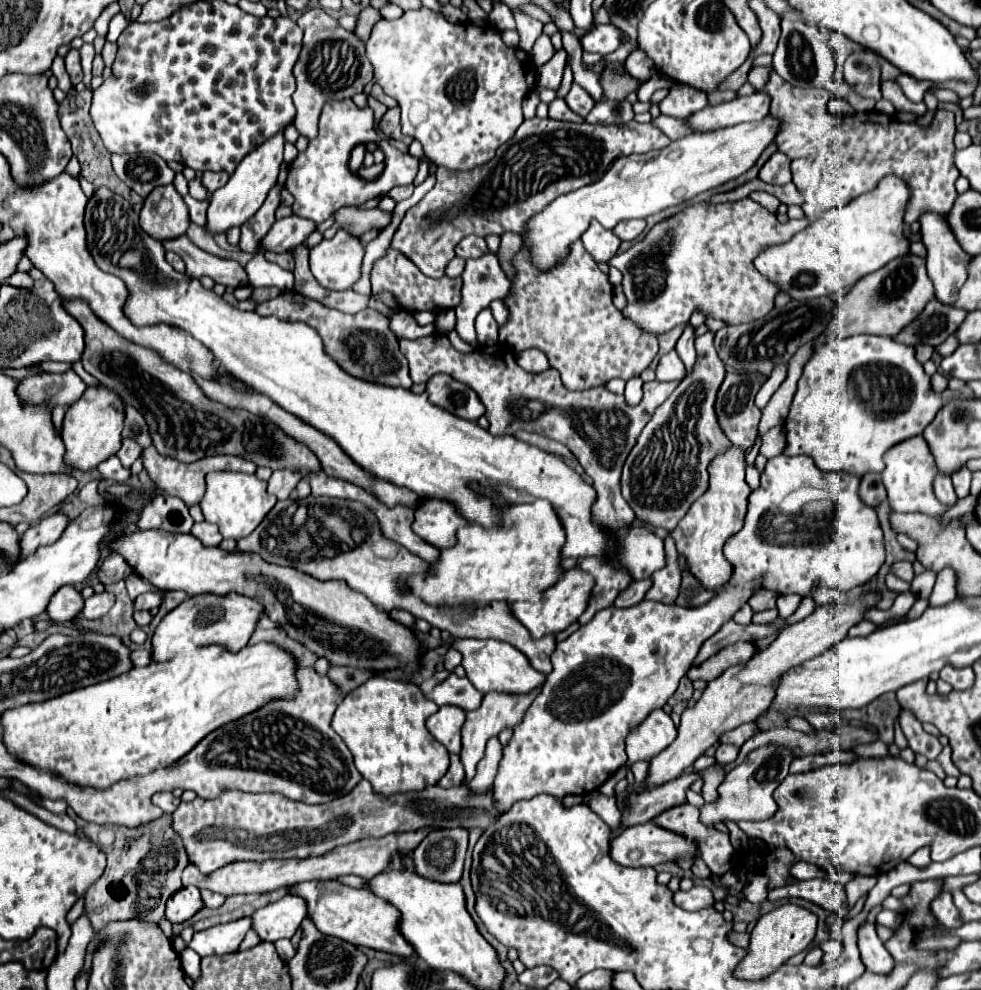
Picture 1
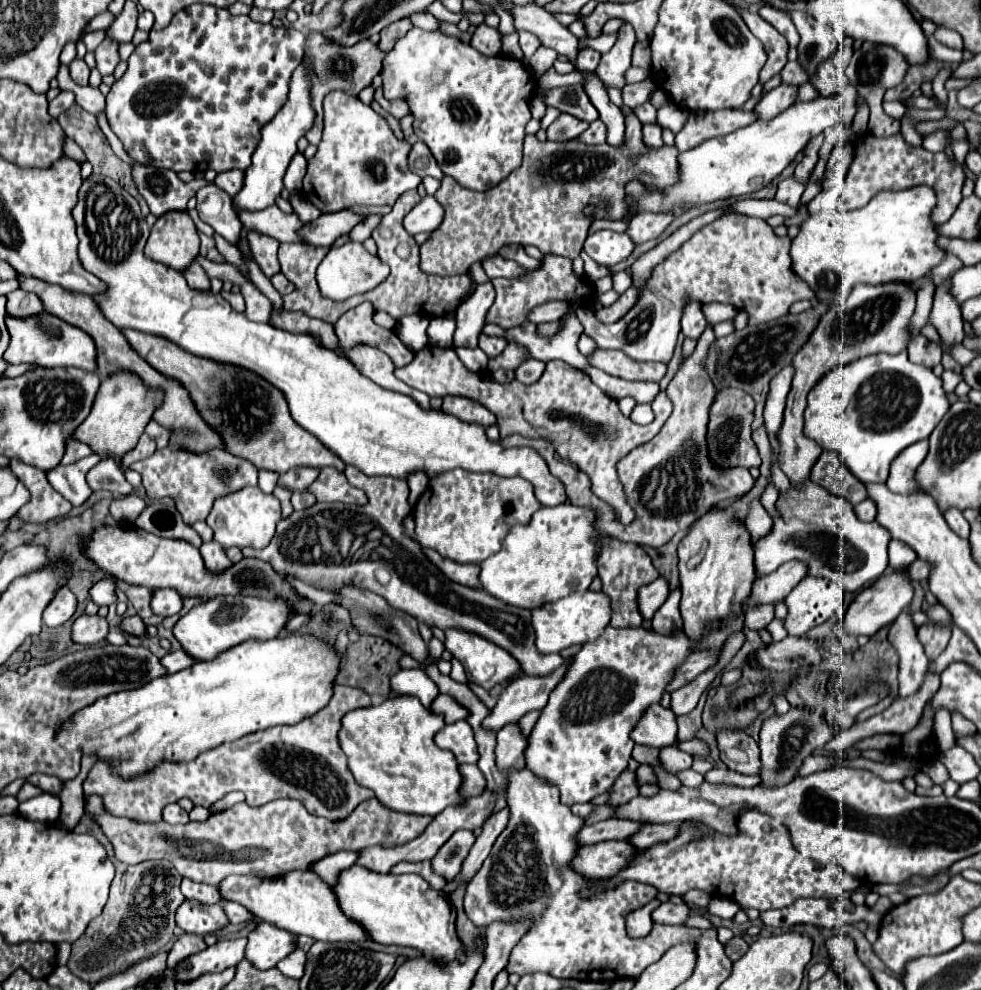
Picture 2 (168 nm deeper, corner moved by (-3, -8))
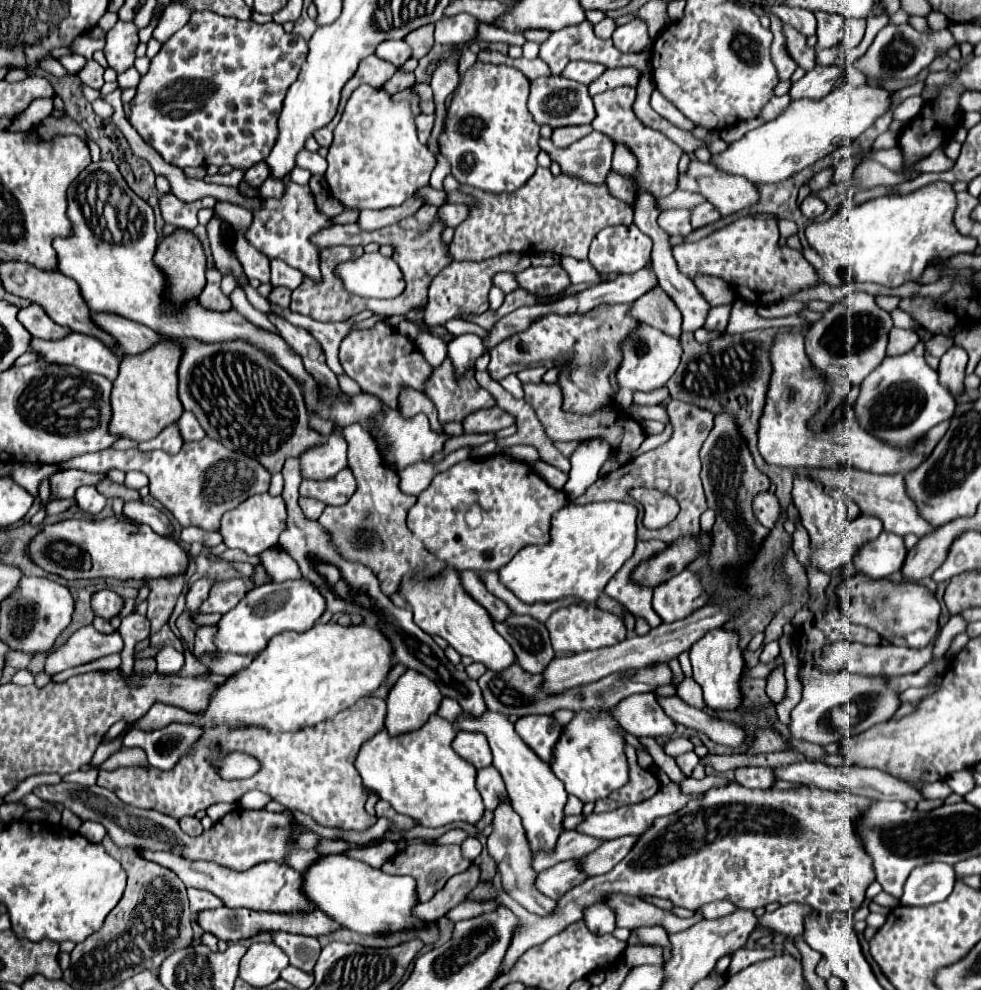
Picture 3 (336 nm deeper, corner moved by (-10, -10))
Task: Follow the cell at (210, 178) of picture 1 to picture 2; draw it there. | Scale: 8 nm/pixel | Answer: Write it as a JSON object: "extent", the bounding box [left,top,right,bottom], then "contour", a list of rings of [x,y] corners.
{"extent":[213,170,243,196],"contour":[[[241,170],[221,172],[221,174],[217,174],[217,178],[215,178],[213,184],[219,186],[221,190],[225,190],[229,196],[233,196],[233,192],[239,192],[239,188],[241,188],[241,176],[243,176]]]}

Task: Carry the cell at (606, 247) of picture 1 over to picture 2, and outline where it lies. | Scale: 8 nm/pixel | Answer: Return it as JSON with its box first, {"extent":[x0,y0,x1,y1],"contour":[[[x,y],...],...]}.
{"extent":[583,230,635,266],"contour":[[[599,230],[585,240],[583,250],[603,266],[615,266],[617,262],[625,260],[633,252],[635,244],[629,236],[613,232],[613,230]]]}

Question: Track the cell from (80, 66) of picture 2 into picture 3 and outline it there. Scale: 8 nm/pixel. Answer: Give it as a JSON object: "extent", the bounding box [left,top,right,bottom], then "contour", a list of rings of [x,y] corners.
{"extent":[78,60,104,90],"contour":[[[88,60],[88,64],[78,72],[78,76],[86,86],[90,86],[94,90],[100,90],[102,84],[104,84],[104,78],[102,78],[104,76],[104,68],[96,60]]]}

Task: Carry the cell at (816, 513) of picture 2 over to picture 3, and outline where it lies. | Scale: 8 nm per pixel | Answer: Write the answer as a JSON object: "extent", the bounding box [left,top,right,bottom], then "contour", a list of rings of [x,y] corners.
{"extent":[852,532,908,578],"contour":[[[882,532],[880,540],[862,546],[862,550],[858,550],[852,562],[858,572],[870,578],[888,578],[902,570],[906,554],[908,550],[904,546],[902,536]]]}

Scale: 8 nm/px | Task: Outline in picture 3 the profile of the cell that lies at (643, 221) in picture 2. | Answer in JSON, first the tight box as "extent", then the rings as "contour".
{"extent":[658,210,692,236],"contour":[[[666,210],[658,216],[660,228],[668,230],[668,234],[676,236],[676,234],[690,234],[692,232],[692,224],[690,224],[690,212],[688,210]]]}

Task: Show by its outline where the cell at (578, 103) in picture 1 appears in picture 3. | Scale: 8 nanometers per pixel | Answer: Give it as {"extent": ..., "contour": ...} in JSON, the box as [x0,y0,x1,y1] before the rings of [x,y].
{"extent":[528,76,596,130],"contour":[[[544,76],[536,78],[530,84],[530,98],[528,98],[528,110],[534,116],[534,122],[538,126],[550,126],[552,130],[562,126],[582,126],[590,124],[592,118],[596,118],[592,98],[588,94],[588,88],[580,82],[572,82],[564,76]]]}

